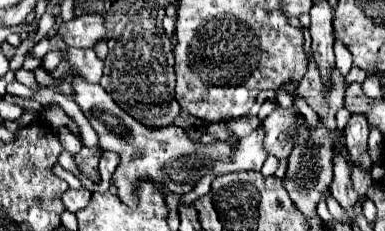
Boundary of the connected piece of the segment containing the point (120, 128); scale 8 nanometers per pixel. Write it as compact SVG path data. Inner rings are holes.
M73 73L67 75L67 81L73 87L75 103L81 107L81 111L89 119L91 127L97 131L99 145L105 151L113 151L119 155L119 165L111 175L111 183L117 187L117 197L129 207L135 207L135 203L139 201L137 183L143 179L155 183L163 191L185 195L209 171L215 171L217 175L225 175L225 173L233 173L233 171L261 171L261 167L267 159L267 153L263 149L263 131L261 129L243 137L235 151L231 151L229 145L223 141L217 141L213 145L203 145L203 143L191 141L187 131L177 125L157 127L157 129L141 125L127 111L123 111L101 89L101 85L91 85L91 83L83 81L83 77L73 75Z

